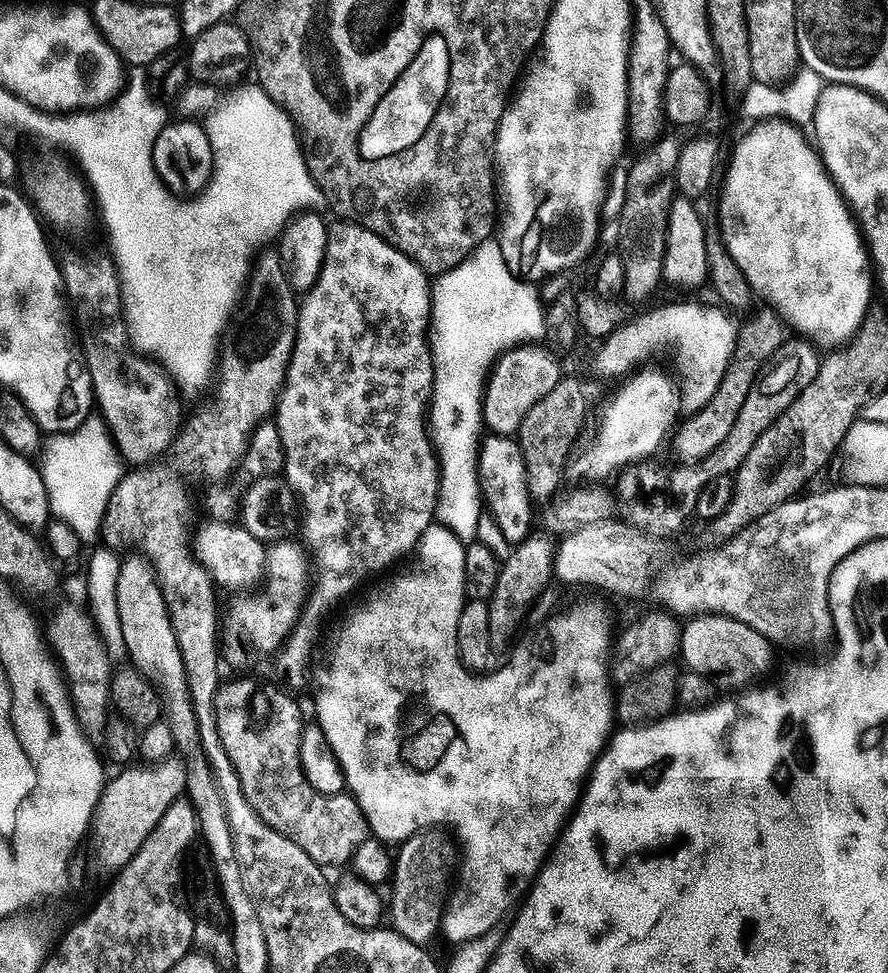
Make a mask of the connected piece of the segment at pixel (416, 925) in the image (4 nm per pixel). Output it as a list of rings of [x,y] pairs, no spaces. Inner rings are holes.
[[[423,835],[415,836],[412,839],[405,841],[399,849],[399,852],[401,852],[397,862],[395,859],[392,870],[392,908],[390,904],[388,912],[389,917],[392,916],[392,924],[390,924],[391,929],[396,931],[404,940],[421,946],[429,945],[429,941],[435,934],[438,934],[441,929],[443,911],[446,904],[446,886],[450,876],[449,867],[452,864],[452,848],[448,843],[424,839],[425,837]]]

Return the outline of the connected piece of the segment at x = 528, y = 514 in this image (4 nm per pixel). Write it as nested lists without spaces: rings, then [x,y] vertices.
[[[489,435],[480,446],[480,490],[487,511],[496,520],[510,545],[523,544],[532,534],[532,507],[534,501],[528,492],[526,462],[515,439]]]

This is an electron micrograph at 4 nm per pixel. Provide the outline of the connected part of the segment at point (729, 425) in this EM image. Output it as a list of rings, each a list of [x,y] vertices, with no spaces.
[[[770,306],[764,307],[758,316],[739,329],[738,342],[732,363],[725,374],[716,395],[701,409],[695,411],[677,432],[674,438],[674,452],[683,465],[697,465],[707,458],[732,432],[737,420],[742,417],[742,408],[758,380],[761,372],[777,357],[788,340],[785,321]]]

